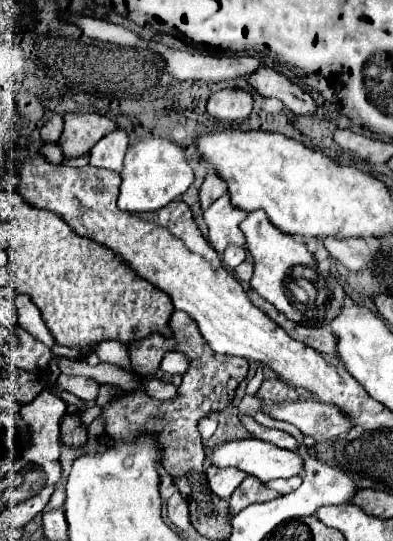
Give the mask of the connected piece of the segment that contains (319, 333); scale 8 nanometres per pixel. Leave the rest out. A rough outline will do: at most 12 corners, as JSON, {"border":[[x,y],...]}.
{"border":[[247,289],[257,305],[289,337],[321,353],[337,355],[337,335],[329,327],[301,327],[269,301]]}

